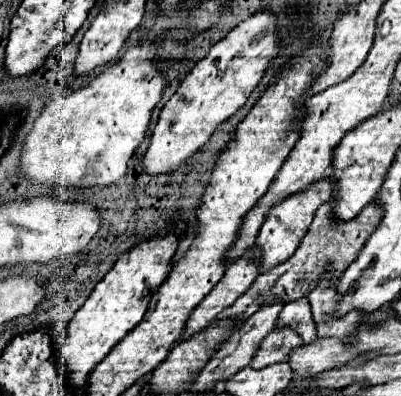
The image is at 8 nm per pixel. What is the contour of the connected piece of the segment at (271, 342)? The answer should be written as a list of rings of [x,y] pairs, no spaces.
[[[276,329],[276,331],[268,333],[264,337],[264,341],[258,345],[258,349],[256,349],[256,353],[250,361],[250,367],[252,369],[262,369],[262,367],[286,361],[290,351],[294,347],[300,347],[300,345],[302,345],[302,339],[294,331]]]

